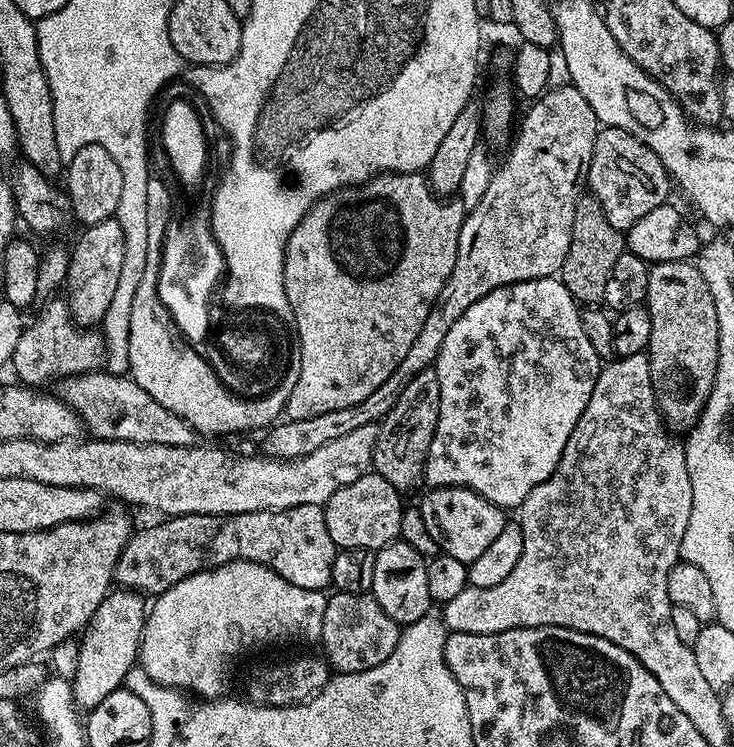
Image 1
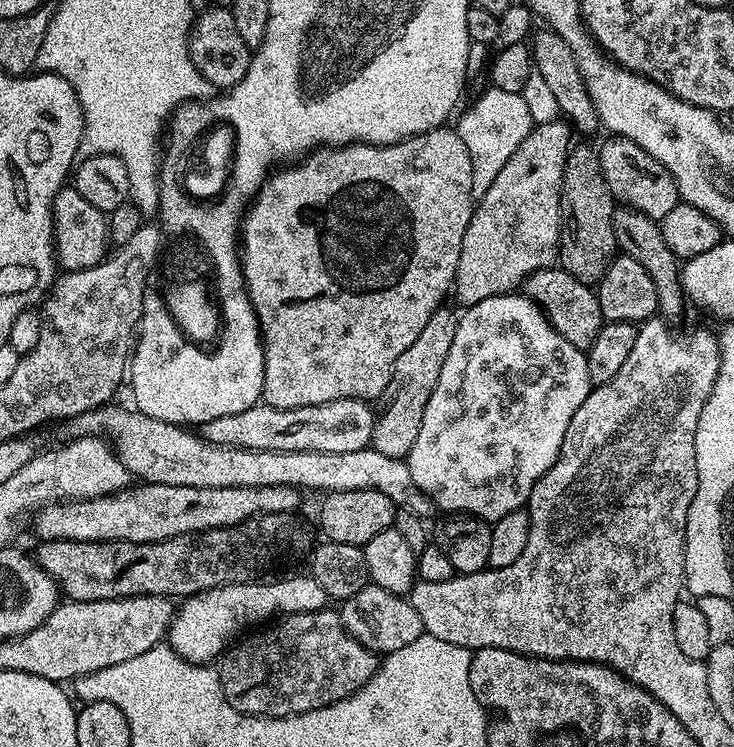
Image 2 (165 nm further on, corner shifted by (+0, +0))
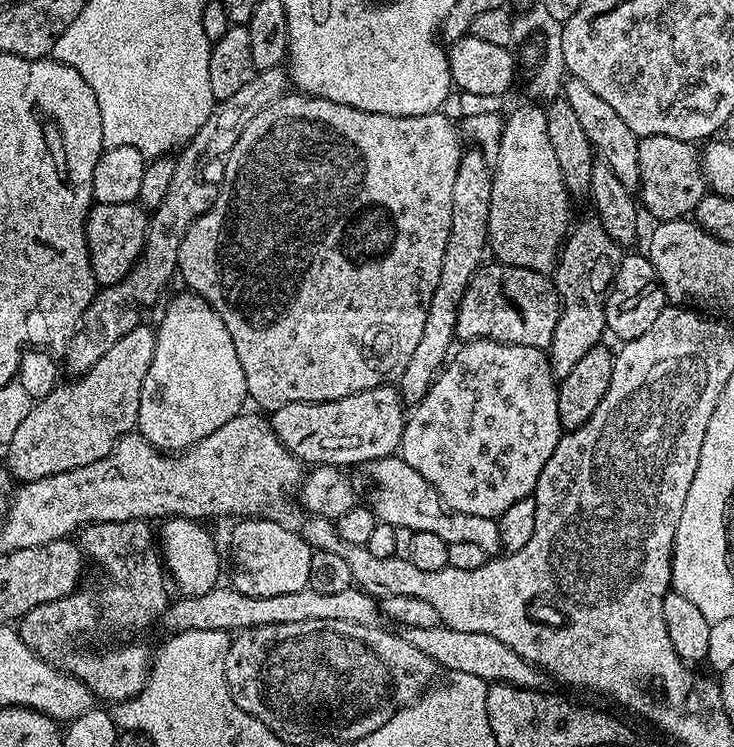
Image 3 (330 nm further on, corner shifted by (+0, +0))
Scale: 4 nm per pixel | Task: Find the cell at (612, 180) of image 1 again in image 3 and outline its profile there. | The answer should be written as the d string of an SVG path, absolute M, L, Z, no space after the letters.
M642 136L638 146L638 200L653 216L653 221L683 220L696 211L706 195L700 152L695 143L669 136Z

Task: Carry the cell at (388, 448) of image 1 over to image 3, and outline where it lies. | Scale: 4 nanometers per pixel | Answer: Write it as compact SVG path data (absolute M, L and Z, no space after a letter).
M480 150L472 151L474 152L465 151L458 162L458 175L454 177L454 202L450 202L450 238L446 238L446 254L442 254L442 274L438 274L438 286L434 290L434 298L430 298L430 310L426 310L422 338L418 341L414 354L410 354L406 370L402 370L398 378L400 399L408 406L419 404L449 359L454 348L452 340L457 339L456 323L462 294L466 294L470 278L474 278L480 265L485 263L486 253L489 251L488 223L493 175L490 168L488 172L489 161L485 154Z

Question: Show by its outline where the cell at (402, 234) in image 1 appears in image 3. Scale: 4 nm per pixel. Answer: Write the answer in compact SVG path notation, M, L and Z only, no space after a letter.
M287 94L266 106L256 118L251 119L242 136L238 138L234 148L226 155L224 164L224 181L218 184L216 201L206 214L197 216L186 234L182 238L182 246L178 250L179 279L184 279L189 289L201 296L208 303L208 306L226 322L226 330L230 330L230 342L234 342L234 354L238 354L238 362L242 362L242 374L246 374L246 386L248 387L247 399L252 400L260 408L275 410L293 404L294 402L306 402L307 404L321 404L330 402L338 398L346 398L350 394L358 394L362 390L378 388L389 383L391 378L399 378L402 370L406 370L406 362L410 362L410 354L418 346L418 341L422 338L422 325L426 322L426 310L430 310L430 298L434 298L434 290L438 286L438 274L442 274L442 254L446 254L446 238L450 238L450 202L454 202L454 177L458 175L458 162L462 155L460 148L461 133L457 125L451 124L444 117L443 111L431 112L430 114L418 114L417 116L391 116L390 114L378 114L377 112L367 112L358 110L354 106L346 106L338 102L330 102L321 96L306 96L303 94Z

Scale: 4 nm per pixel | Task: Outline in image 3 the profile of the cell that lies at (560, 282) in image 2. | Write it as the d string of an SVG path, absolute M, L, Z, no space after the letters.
M485 262L480 265L474 278L470 278L470 286L466 286L466 294L462 294L462 302L458 306L456 334L464 342L497 340L503 344L547 349L551 345L554 326L558 326L559 317L560 296L556 292L556 285L551 275L536 272L533 268L510 266L499 262Z

